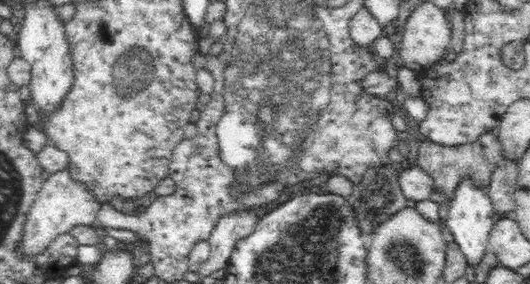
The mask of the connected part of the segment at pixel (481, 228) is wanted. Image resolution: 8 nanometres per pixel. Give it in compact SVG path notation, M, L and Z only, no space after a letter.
M463 178L459 182L458 189L450 202L451 207L449 207L449 212L446 216L447 227L453 240L455 240L461 252L465 254L467 265L475 267L485 255L485 252L489 250L490 233L499 216L494 211L493 203L488 197L487 187L475 184L473 178Z

